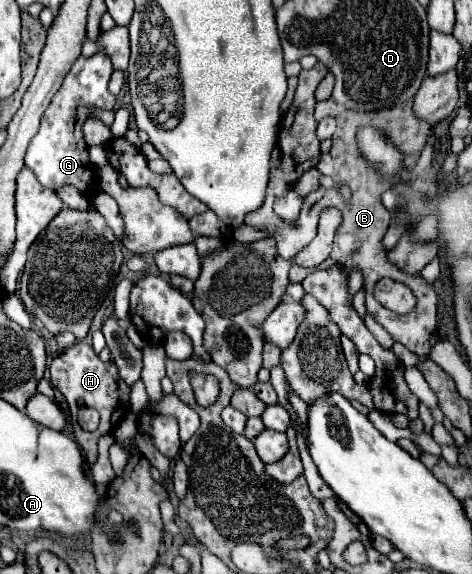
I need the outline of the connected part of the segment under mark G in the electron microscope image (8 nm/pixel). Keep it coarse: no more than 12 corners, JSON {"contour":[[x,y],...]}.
{"contour":[[79,56],[25,164],[43,186],[97,188],[83,122],[113,110],[111,60]]}

